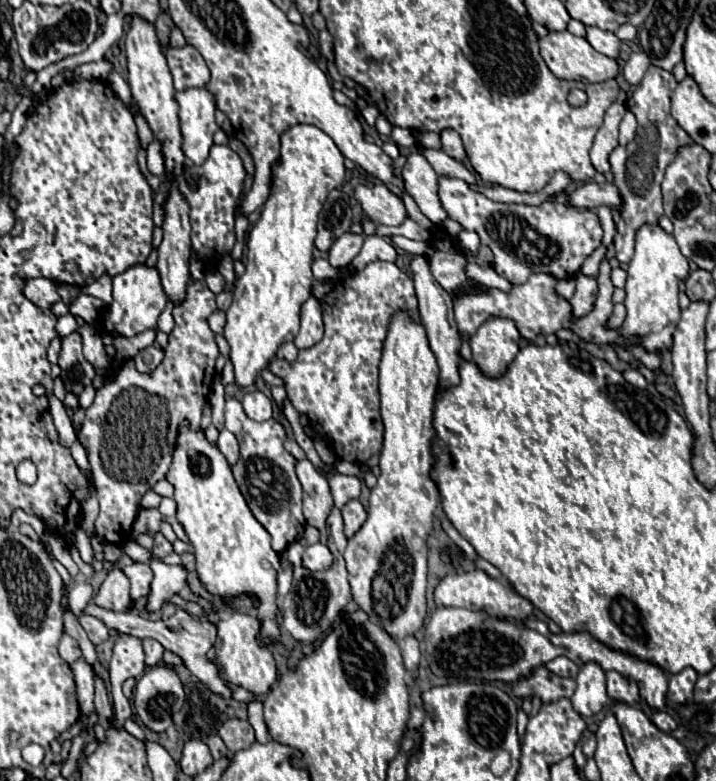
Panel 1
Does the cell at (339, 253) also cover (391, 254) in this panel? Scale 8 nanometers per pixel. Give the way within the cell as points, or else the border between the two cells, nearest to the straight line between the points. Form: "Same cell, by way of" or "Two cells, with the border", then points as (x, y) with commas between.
Two cells, with the border (351, 267), (351, 261), (353, 261), (353, 259), (361, 252), (366, 236)

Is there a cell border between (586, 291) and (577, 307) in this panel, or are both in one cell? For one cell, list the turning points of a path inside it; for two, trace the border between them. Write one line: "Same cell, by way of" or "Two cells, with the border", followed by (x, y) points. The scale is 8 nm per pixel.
Same cell, by way of (577, 297)

